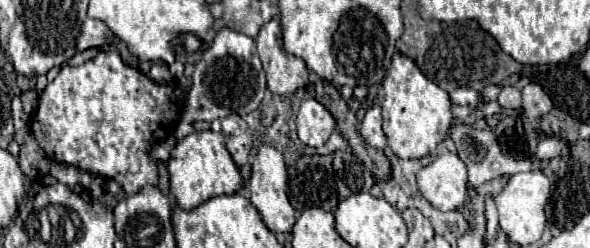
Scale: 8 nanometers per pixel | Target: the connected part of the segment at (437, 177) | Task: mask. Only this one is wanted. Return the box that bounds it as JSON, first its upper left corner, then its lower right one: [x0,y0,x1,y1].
[417,152,467,212]

